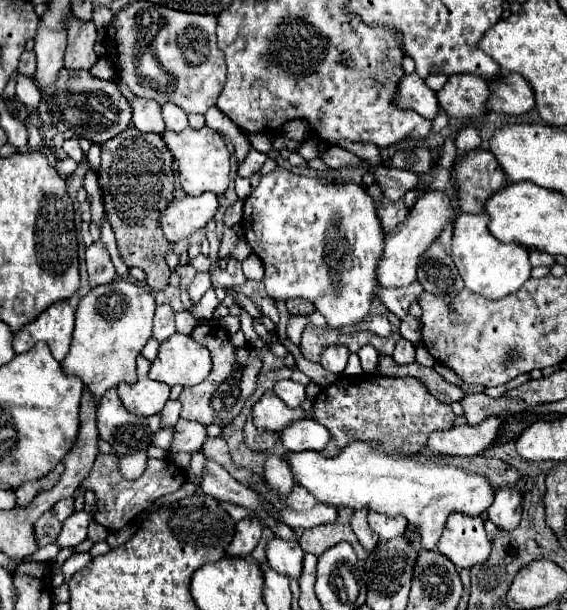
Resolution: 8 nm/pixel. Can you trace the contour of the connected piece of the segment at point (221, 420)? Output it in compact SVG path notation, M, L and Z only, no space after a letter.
M199 322L197 328L191 334L195 342L203 344L213 358L213 370L211 374L197 386L183 388L179 400L183 404L181 418L185 420L195 420L201 424L227 424L231 422L245 406L249 396L255 392L257 378L261 372L261 358L257 356L253 346L233 346L229 340L229 334L223 328L217 328L213 322Z

